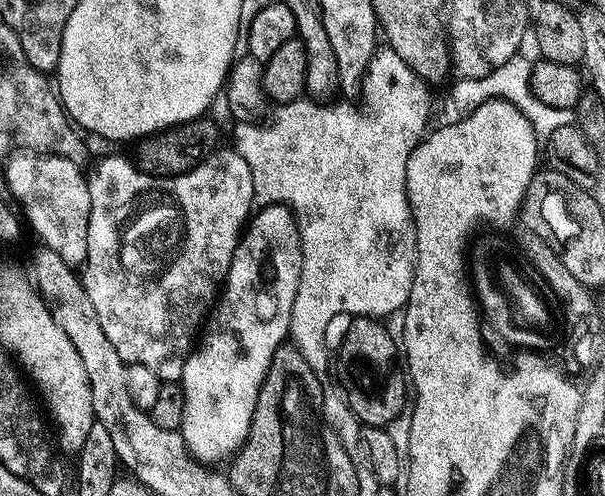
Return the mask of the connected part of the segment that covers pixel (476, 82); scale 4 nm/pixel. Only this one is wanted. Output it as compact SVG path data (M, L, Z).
M517 53L509 60L505 60L505 64L501 64L501 68L497 68L493 72L489 72L489 76L481 76L480 78L459 78L452 81L451 86L451 102L459 109L460 115L472 114L477 108L481 108L481 104L492 102L495 98L505 100L509 104L513 104L525 116L525 120L529 120L529 124L535 129L536 135L540 139L546 140L550 134L557 132L557 128L572 125L576 121L576 111L574 109L562 110L561 108L549 108L545 104L541 104L541 100L537 100L537 96L533 96L531 91L531 68L532 59L523 58L522 53Z

